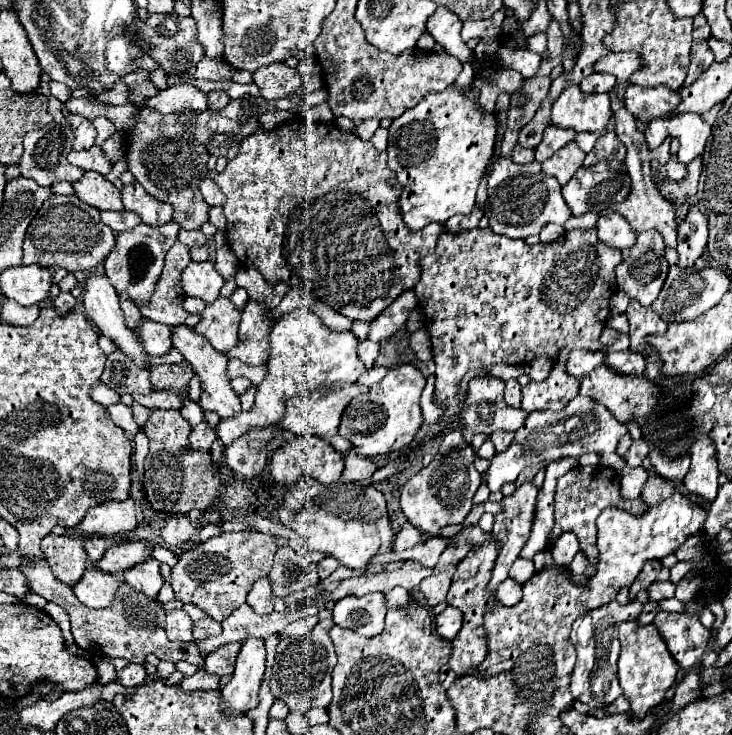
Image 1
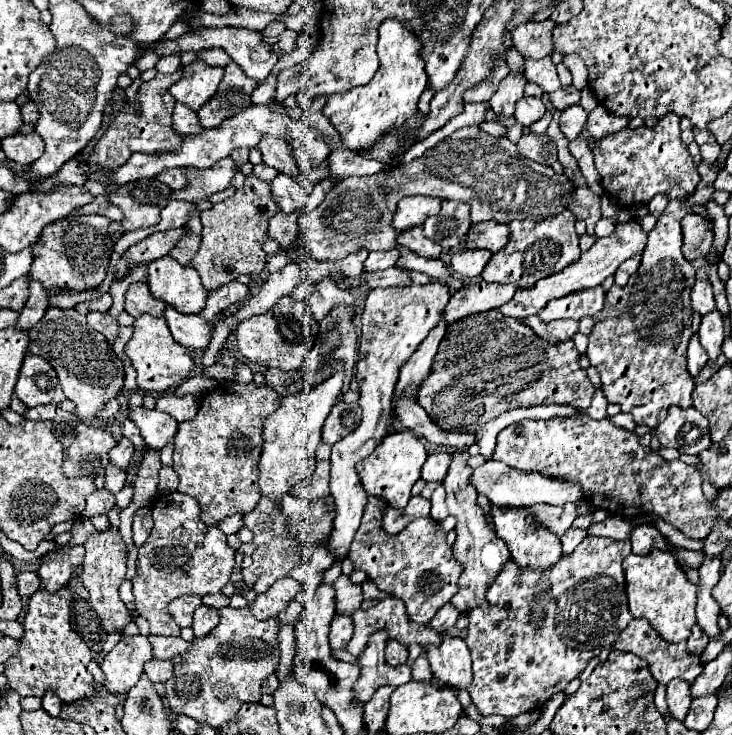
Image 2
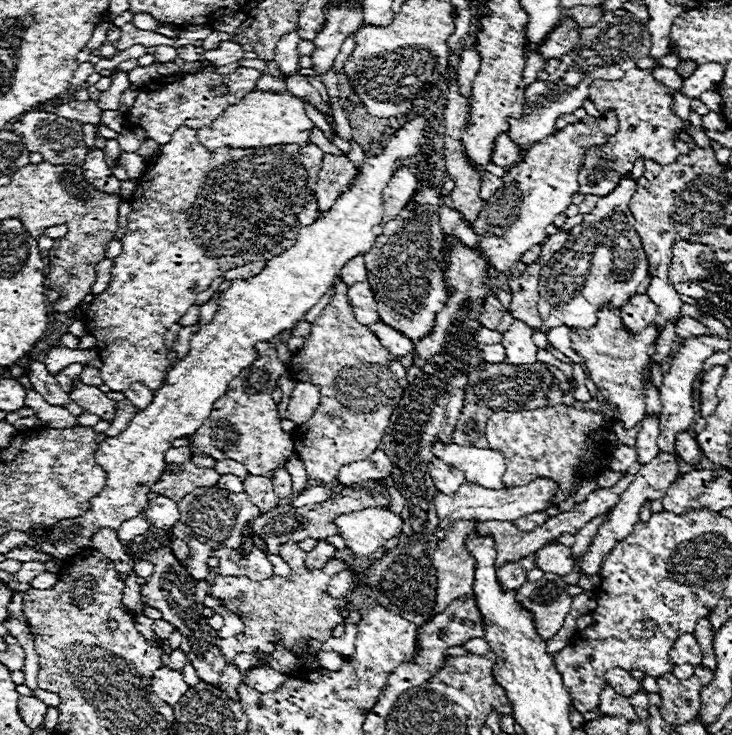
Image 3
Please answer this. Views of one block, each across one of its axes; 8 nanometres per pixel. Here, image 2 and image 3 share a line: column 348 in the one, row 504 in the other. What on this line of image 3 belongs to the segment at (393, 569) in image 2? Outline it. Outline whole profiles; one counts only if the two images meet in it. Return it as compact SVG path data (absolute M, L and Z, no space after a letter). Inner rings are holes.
M602 306L594 328L572 328L572 350L584 360L586 372L596 386L596 396L588 402L574 402L572 406L540 406L534 410L506 412L498 410L486 424L486 438L490 448L500 450L506 458L506 472L502 482L506 488L526 486L536 478L550 478L558 484L552 506L558 506L570 496L576 476L600 476L604 472L604 460L610 456L608 424L620 420L626 430L640 424L646 414L644 380L650 362L648 348L658 340L658 326L648 324L642 332L632 334L620 318L620 310Z

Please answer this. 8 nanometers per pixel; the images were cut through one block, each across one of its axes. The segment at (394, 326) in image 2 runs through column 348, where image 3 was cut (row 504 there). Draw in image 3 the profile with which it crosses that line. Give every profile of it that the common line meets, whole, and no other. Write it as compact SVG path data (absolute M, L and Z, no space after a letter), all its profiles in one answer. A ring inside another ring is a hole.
M538 478L538 480L530 482L528 486L512 488L512 490L478 488L476 484L466 482L466 484L462 484L462 488L458 488L458 492L454 492L454 496L442 496L442 492L434 494L438 528L450 530L456 520L480 520L480 522L508 520L508 522L514 522L520 516L546 510L548 504L550 504L550 498L554 496L554 492L556 492L556 484L552 480L546 480L546 478Z

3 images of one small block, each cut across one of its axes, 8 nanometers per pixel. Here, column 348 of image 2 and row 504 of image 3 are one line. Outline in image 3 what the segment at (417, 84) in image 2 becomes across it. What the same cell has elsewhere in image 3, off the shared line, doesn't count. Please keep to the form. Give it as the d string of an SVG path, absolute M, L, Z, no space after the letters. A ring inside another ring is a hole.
M416 116L414 120L408 120L402 128L398 128L394 132L394 136L388 138L386 146L382 148L382 154L378 156L370 156L364 160L360 176L354 180L352 186L348 186L342 196L334 202L334 206L322 216L318 218L310 228L302 228L302 232L298 232L298 240L292 248L284 250L280 256L274 256L272 260L266 262L266 268L248 278L248 280L236 280L230 284L230 288L226 292L220 294L220 310L216 312L212 324L202 326L190 342L190 352L184 360L176 362L162 388L158 388L154 400L140 410L128 424L128 428L112 438L106 438L104 442L98 444L98 450L94 452L96 462L102 466L102 470L106 470L106 488L102 492L98 492L92 500L90 500L90 510L86 510L82 516L78 518L68 518L58 522L54 528L46 530L42 536L42 540L34 546L36 552L46 552L56 560L66 560L70 556L80 554L84 548L90 548L92 536L100 530L100 528L112 528L118 530L122 526L124 520L136 518L140 512L144 512L148 508L148 492L150 486L158 482L162 470L164 470L164 456L166 452L172 448L172 440L176 438L184 438L194 434L202 422L206 420L206 416L212 410L212 404L226 394L228 390L228 382L232 378L236 378L244 368L248 368L254 360L256 360L256 352L254 346L258 342L270 342L274 336L278 336L284 330L292 330L300 318L314 306L318 304L318 300L330 290L338 270L354 256L364 254L370 246L374 246L376 236L372 234L372 226L380 224L382 214L380 214L380 196L382 196L382 188L386 186L386 182L390 180L392 172L394 172L394 164L400 158L406 156L416 156L418 154L418 146L420 146L420 138L424 134L426 128L426 120L422 116Z

